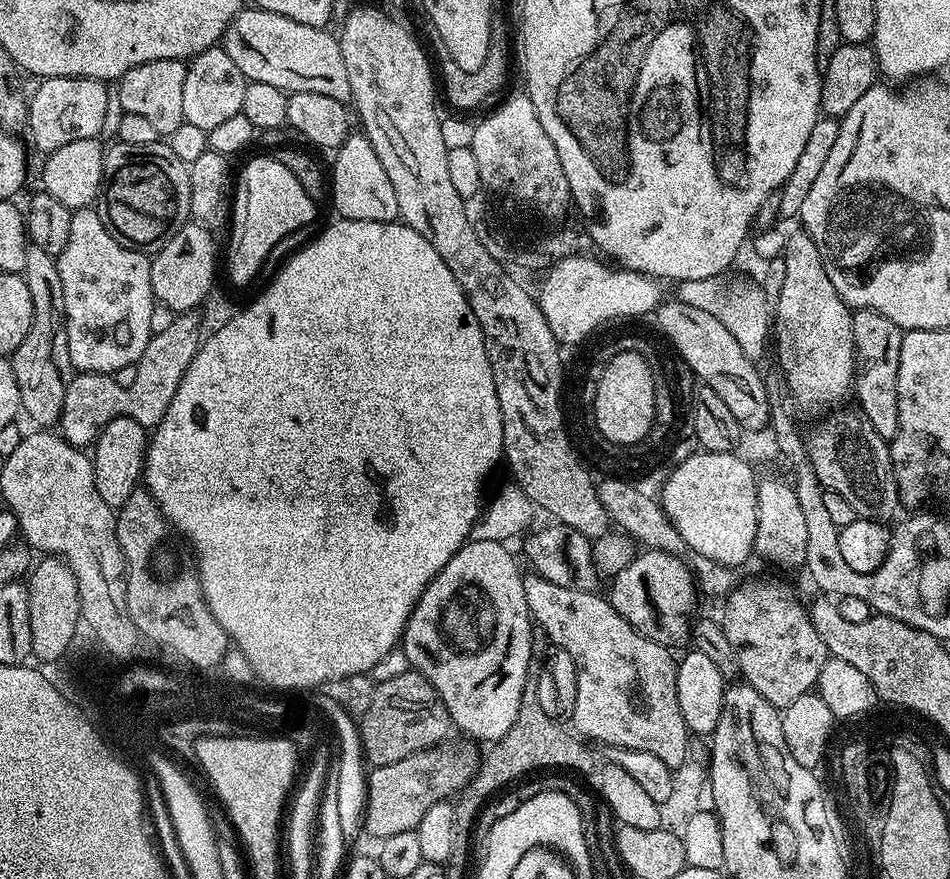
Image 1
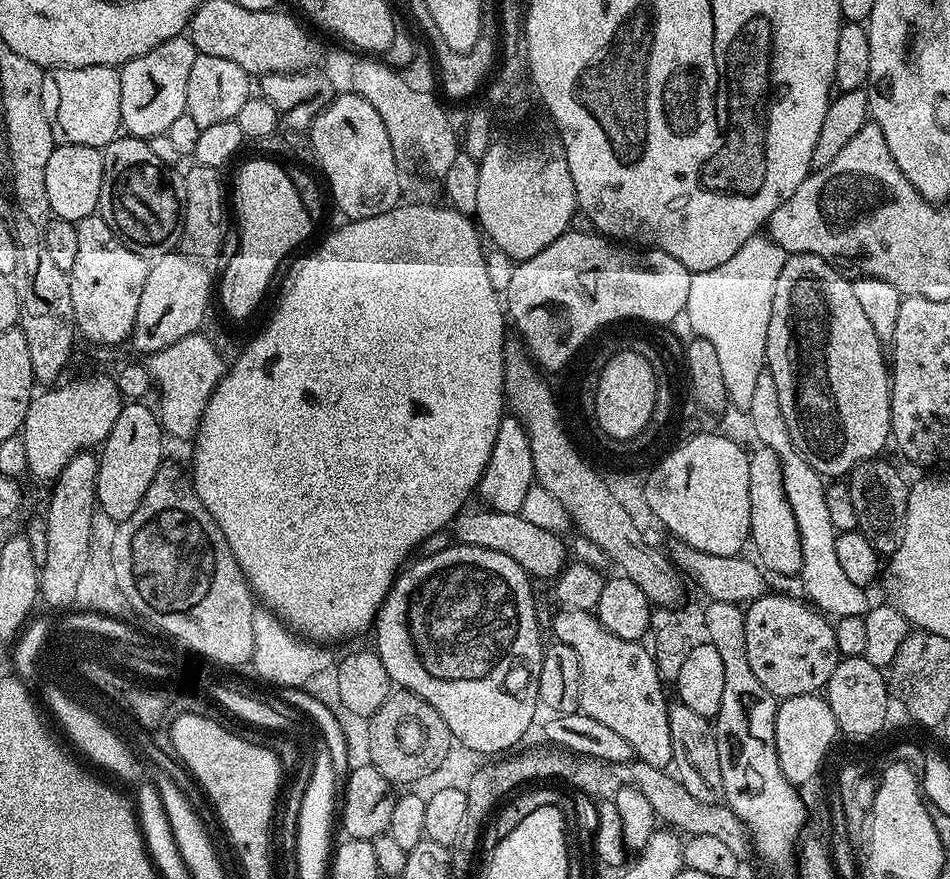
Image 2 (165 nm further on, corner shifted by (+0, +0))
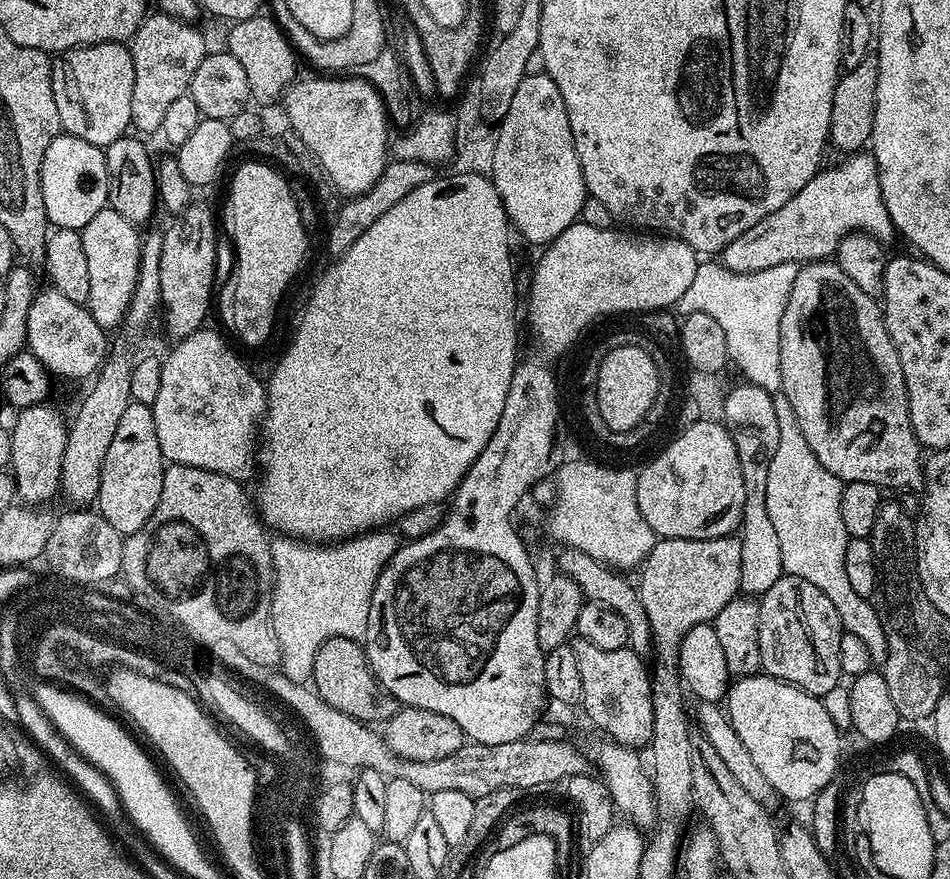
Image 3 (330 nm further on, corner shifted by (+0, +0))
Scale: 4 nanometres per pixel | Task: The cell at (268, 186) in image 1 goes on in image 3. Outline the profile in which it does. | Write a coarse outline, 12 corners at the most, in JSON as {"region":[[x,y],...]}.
{"region":[[244,164],[224,224],[236,265],[224,324],[256,348],[272,336],[310,232],[285,173]]}

